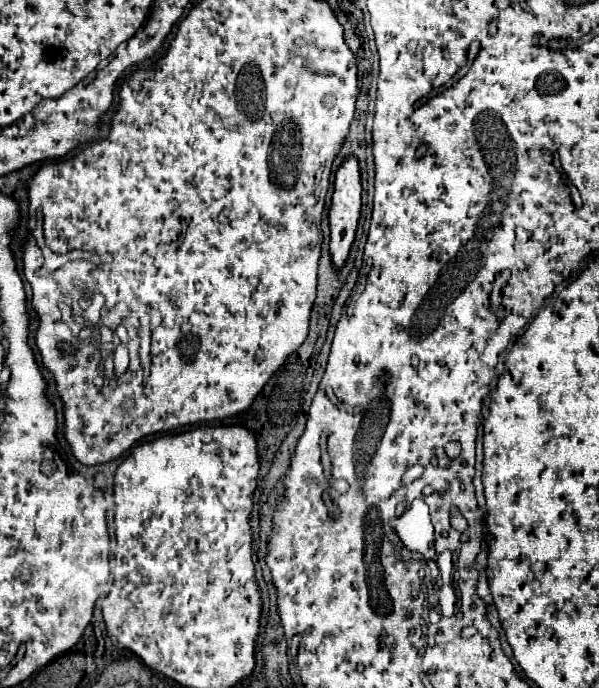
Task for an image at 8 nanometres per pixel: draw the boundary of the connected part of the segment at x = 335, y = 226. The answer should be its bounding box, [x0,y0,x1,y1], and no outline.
[330,156,360,268]

